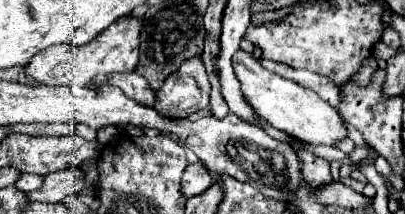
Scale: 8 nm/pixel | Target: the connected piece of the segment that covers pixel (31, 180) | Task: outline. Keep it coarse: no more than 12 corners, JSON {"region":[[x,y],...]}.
{"region":[[22,174],[16,188],[24,192],[38,190],[44,178],[38,174]]}

